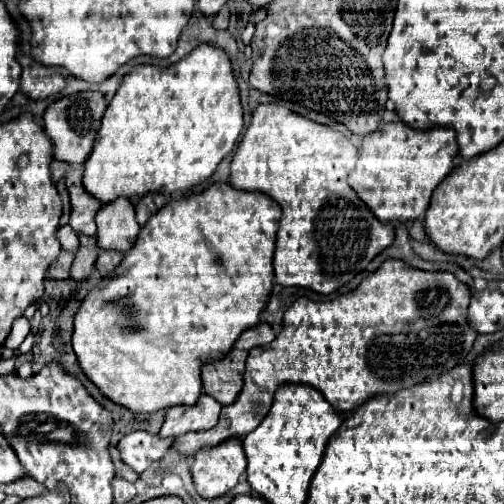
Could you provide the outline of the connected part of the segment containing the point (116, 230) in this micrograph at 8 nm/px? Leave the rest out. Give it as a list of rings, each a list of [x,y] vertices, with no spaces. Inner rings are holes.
[[[117,199],[113,203],[101,205],[95,215],[97,223],[97,245],[101,249],[113,249],[127,253],[139,235],[139,225],[135,221],[135,209],[129,199]]]

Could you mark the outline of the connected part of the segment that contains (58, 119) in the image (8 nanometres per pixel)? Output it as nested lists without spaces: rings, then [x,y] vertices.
[[[99,91],[77,93],[51,103],[43,115],[43,123],[45,123],[43,129],[53,143],[53,157],[71,165],[83,165],[85,157],[93,149],[93,139],[99,131],[105,109],[107,109],[107,103]]]

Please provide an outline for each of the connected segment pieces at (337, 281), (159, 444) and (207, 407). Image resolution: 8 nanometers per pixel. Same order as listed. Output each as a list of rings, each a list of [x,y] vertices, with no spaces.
[[[259,105],[233,155],[229,185],[241,191],[261,191],[281,205],[281,223],[275,243],[275,281],[283,287],[305,287],[329,295],[349,283],[357,273],[387,249],[395,235],[393,227],[375,219],[369,207],[347,185],[347,175],[355,169],[359,151],[339,131],[291,113],[281,105]]]
[[[133,431],[117,443],[117,449],[125,465],[129,465],[135,473],[143,473],[151,463],[155,463],[169,451],[171,441],[173,439],[149,435],[147,431]]]
[[[201,395],[199,403],[193,407],[185,407],[185,405],[177,405],[171,407],[165,413],[165,423],[159,431],[161,437],[177,437],[189,431],[207,431],[211,427],[215,427],[217,419],[219,419],[219,411],[221,405],[209,397],[209,395]]]

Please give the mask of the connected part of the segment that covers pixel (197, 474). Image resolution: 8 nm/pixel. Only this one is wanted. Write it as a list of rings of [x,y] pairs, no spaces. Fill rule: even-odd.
[[[227,439],[213,449],[201,449],[193,457],[191,477],[197,493],[205,499],[217,499],[239,483],[247,459],[239,439]]]

